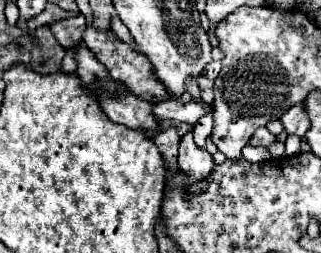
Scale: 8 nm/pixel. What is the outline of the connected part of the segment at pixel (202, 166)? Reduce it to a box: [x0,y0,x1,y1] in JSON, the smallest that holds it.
[178,131,214,181]

